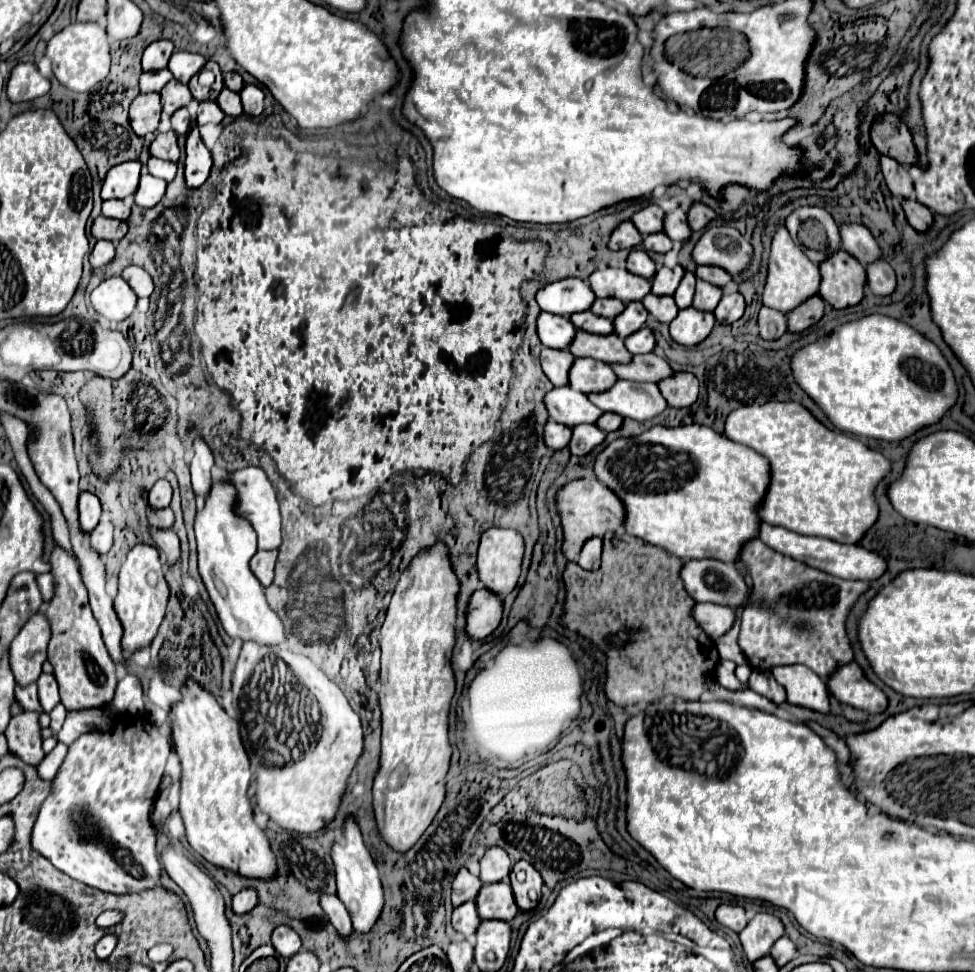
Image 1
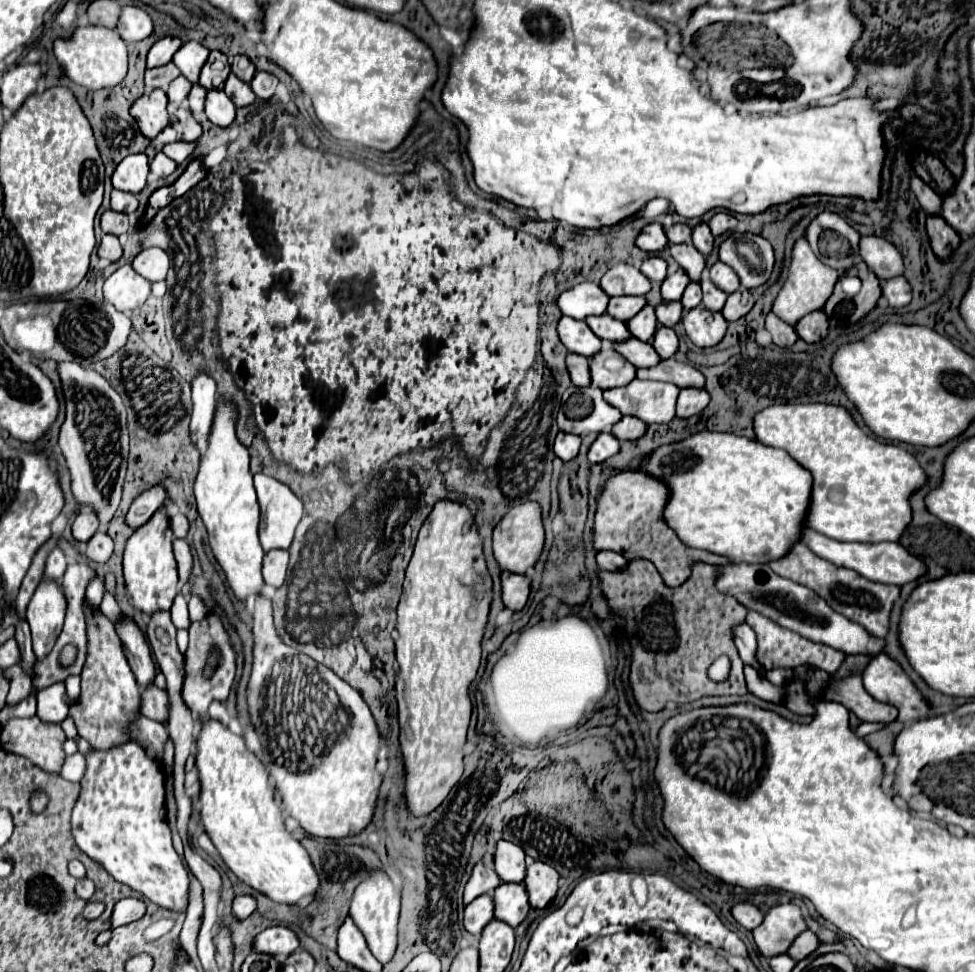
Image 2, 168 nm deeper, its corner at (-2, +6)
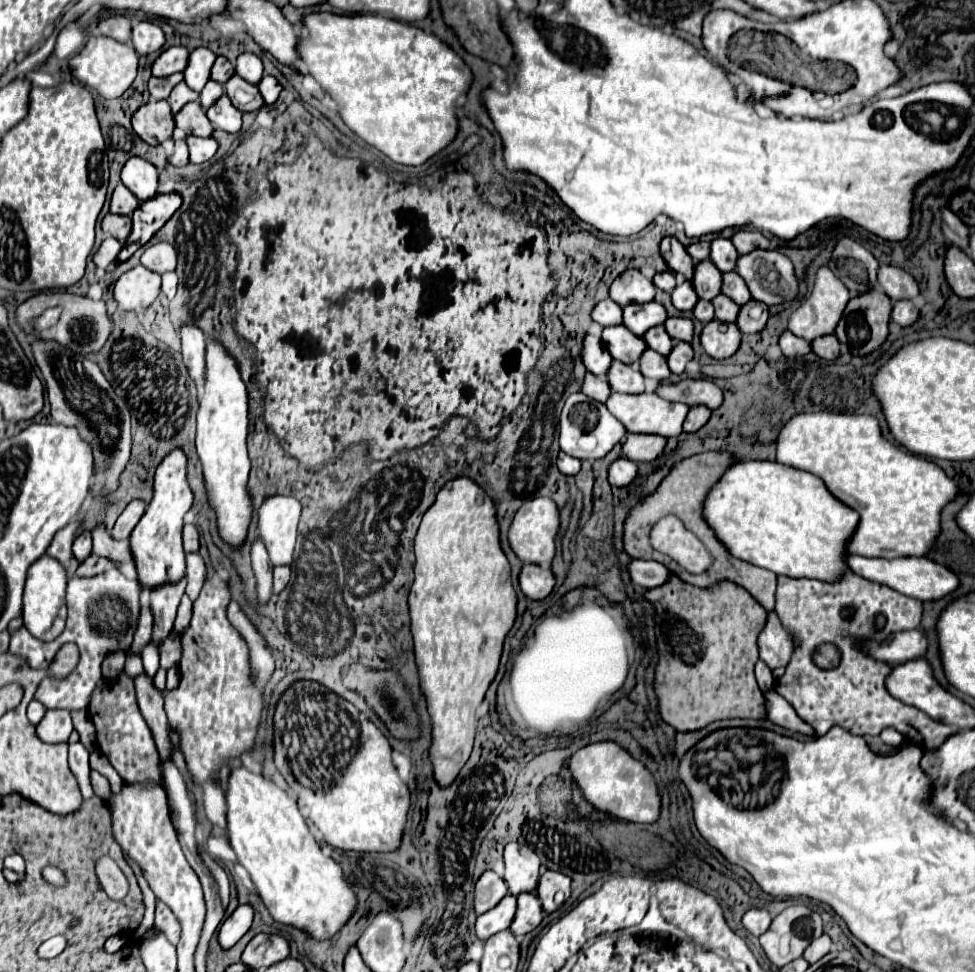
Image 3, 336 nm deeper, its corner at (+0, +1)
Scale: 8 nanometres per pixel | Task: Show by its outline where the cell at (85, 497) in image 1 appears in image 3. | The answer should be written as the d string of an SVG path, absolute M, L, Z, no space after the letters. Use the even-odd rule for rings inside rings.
M82 531L78 537L76 537L76 543L72 547L74 551L74 557L78 561L84 561L90 553L92 553L92 539L90 539L90 533L88 531Z

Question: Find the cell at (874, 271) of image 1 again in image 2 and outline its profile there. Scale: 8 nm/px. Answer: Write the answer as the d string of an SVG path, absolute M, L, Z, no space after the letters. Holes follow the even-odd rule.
M904 276L886 280L886 282L882 284L882 294L884 294L884 298L888 300L888 304L890 304L892 308L908 306L910 300L912 300L912 290L910 290L910 284L906 282Z

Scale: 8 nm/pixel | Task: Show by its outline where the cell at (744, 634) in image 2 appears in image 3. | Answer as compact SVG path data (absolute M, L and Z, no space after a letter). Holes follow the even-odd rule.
M762 659L756 661L756 665L754 665L754 673L756 673L756 681L758 681L758 685L760 685L762 691L766 691L766 689L770 689L770 687L774 685L772 671L768 669L768 665L766 665Z

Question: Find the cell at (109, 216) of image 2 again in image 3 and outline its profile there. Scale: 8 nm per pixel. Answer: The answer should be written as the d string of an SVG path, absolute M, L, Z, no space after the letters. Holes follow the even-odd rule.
M108 213L102 219L102 231L112 235L114 239L118 239L120 243L126 241L126 237L130 235L130 229L132 229L132 219L126 217L126 215L112 215L112 213Z

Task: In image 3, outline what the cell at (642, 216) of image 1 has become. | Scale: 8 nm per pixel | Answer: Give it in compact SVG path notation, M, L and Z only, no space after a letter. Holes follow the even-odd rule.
M696 239L694 243L686 245L686 251L688 251L688 255L692 255L692 259L698 263L698 261L708 259L708 253L710 253L710 243L708 243L706 239Z

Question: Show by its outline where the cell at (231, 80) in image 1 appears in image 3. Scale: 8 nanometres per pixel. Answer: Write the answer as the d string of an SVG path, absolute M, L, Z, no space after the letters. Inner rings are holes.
M242 53L236 59L236 75L240 75L244 81L258 85L262 79L262 61L254 53Z

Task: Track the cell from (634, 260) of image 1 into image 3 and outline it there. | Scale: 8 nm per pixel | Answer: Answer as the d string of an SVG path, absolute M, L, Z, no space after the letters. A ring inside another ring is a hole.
M662 271L662 273L656 273L656 275L652 277L652 283L654 283L658 289L668 291L668 293L670 293L670 291L676 287L674 273L672 273L672 271Z

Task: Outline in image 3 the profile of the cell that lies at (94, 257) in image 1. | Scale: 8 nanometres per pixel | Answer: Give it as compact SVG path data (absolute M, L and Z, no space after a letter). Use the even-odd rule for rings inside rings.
M106 237L106 239L102 241L102 245L100 245L100 249L98 249L96 255L94 255L96 267L106 269L108 265L112 265L112 263L118 259L120 249L122 249L122 245L120 245L114 237Z

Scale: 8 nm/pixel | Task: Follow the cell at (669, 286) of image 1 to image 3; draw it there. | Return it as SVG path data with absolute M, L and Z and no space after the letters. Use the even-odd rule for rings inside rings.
M690 281L676 285L676 289L672 291L672 303L678 311L690 311L696 305L696 301L698 301L698 295Z

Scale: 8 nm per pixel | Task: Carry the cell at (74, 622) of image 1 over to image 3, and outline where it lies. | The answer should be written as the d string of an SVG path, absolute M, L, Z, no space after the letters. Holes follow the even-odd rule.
M120 671L114 683L108 677L102 677L102 681L96 685L96 691L92 693L88 713L96 725L96 743L100 751L108 757L108 761L124 781L134 783L152 779L158 785L162 783L156 743L152 739L152 731L148 731L148 723L140 715L134 695L134 683L126 675L126 671Z

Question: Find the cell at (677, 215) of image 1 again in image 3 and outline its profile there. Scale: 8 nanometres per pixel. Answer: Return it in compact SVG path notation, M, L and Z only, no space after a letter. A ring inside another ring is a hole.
M716 237L716 239L710 241L710 261L712 261L722 273L734 269L736 257L738 257L738 251L734 249L734 245L732 245L728 239Z

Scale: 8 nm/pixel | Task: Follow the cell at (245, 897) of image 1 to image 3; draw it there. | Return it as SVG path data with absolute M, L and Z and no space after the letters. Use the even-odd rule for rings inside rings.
M238 905L236 911L220 927L220 933L218 933L220 945L224 949L232 947L250 929L252 917L254 917L254 911L252 911L250 905Z

